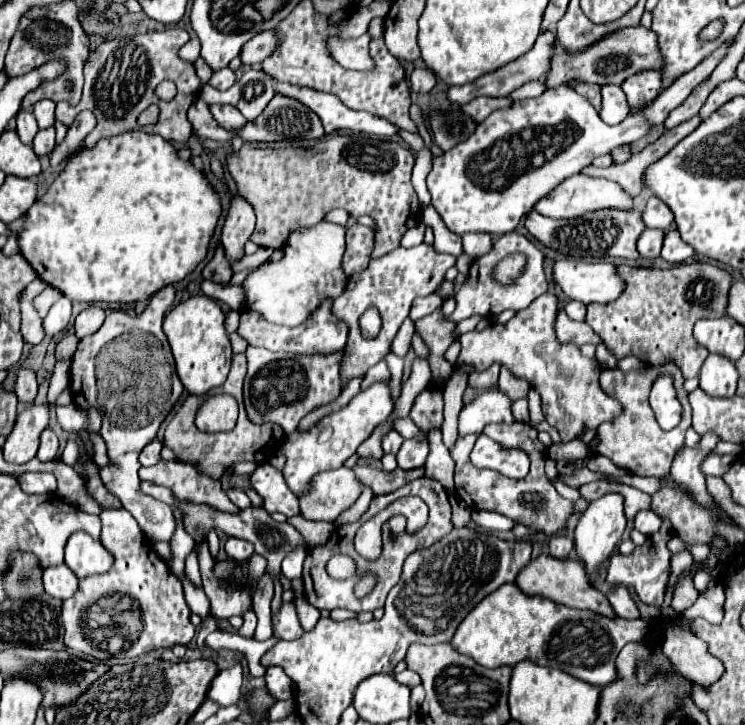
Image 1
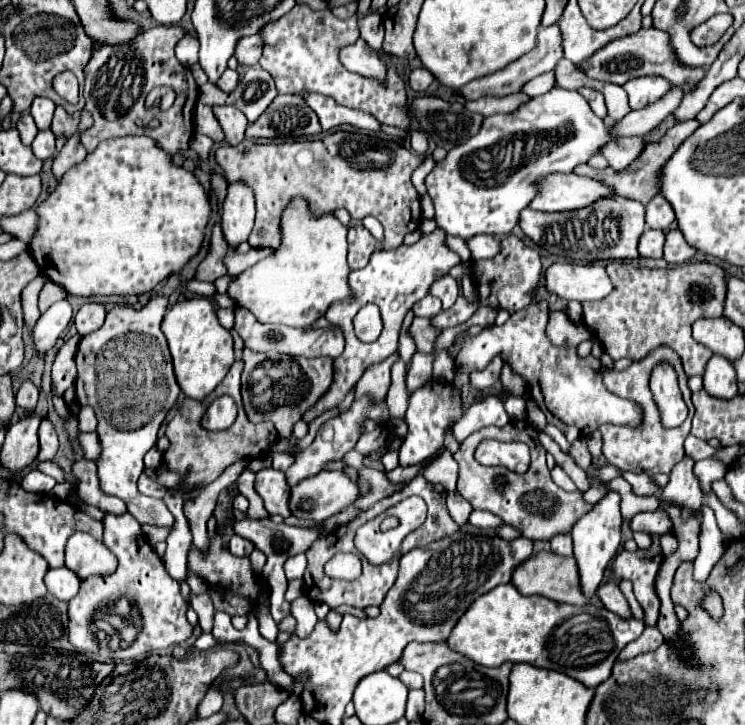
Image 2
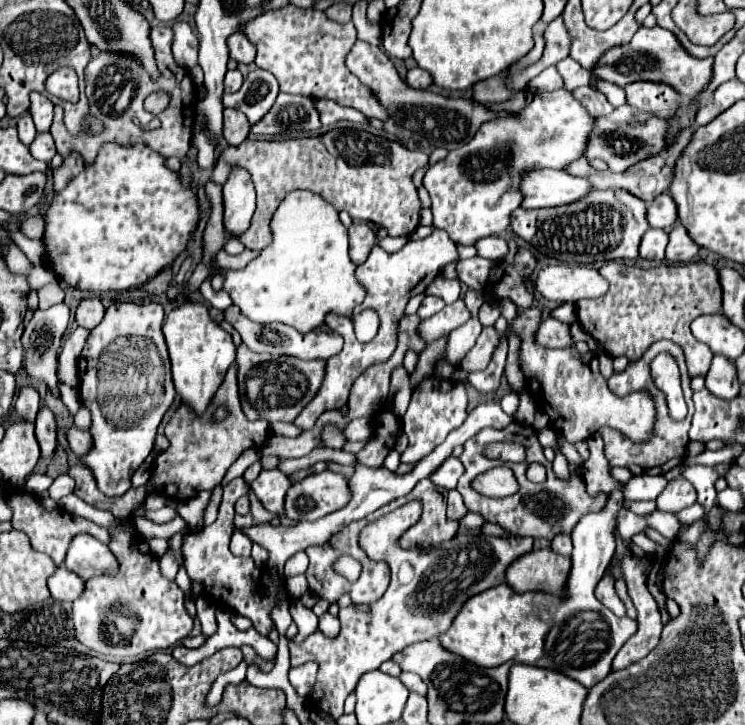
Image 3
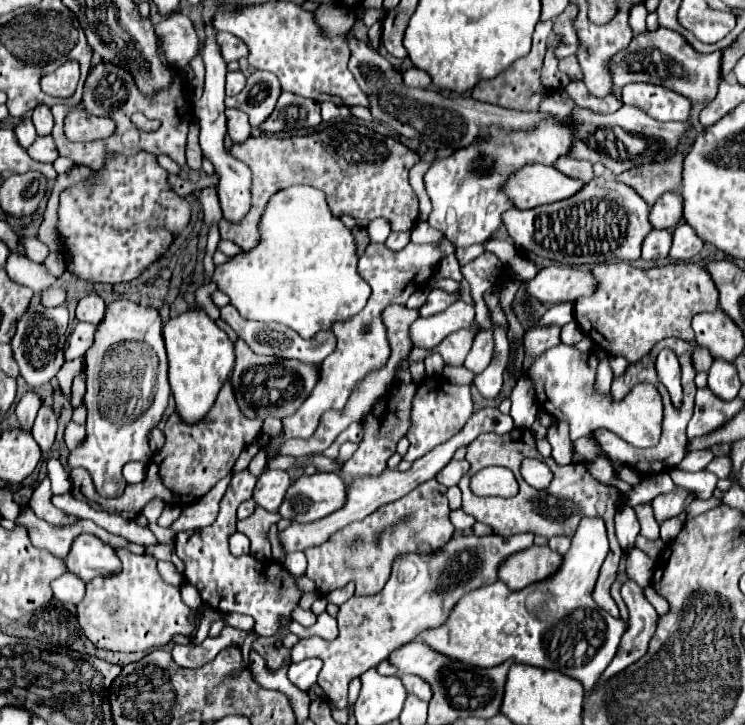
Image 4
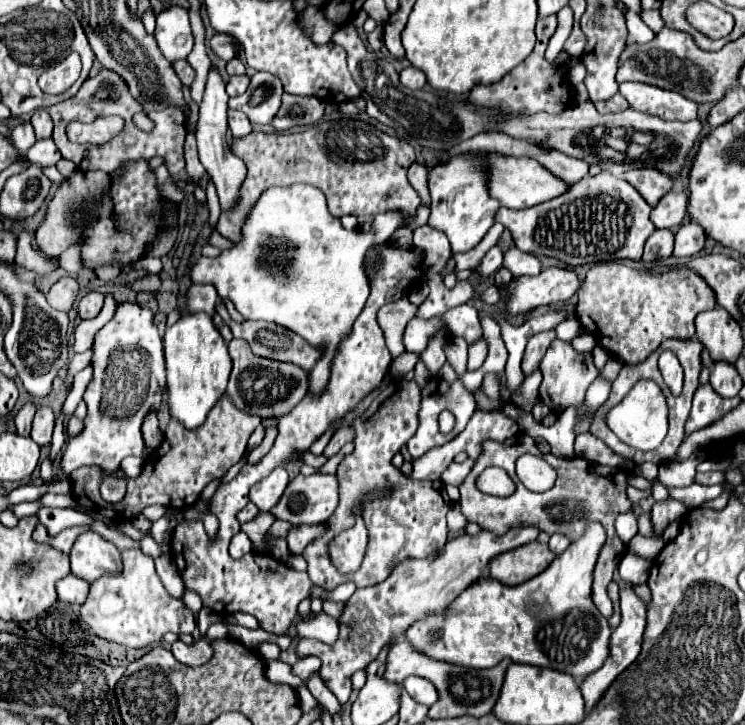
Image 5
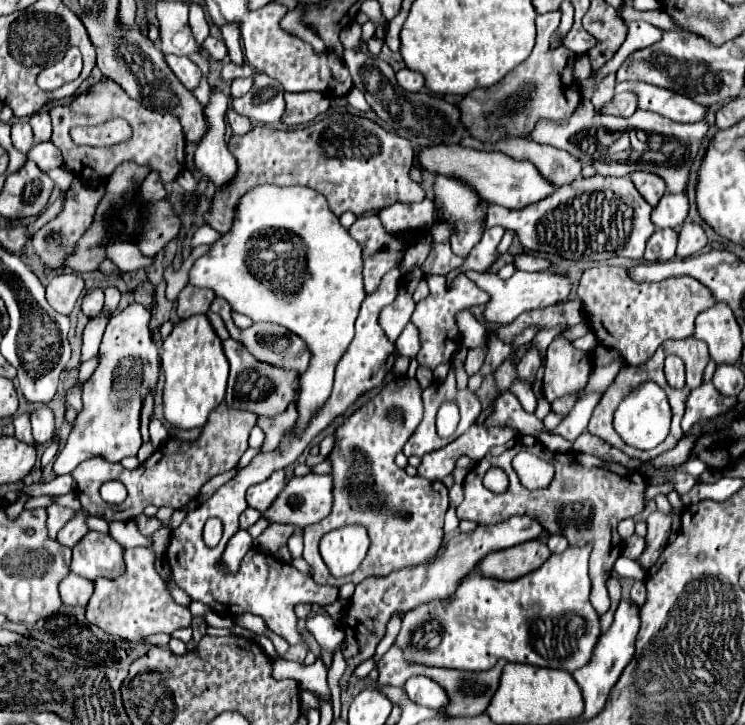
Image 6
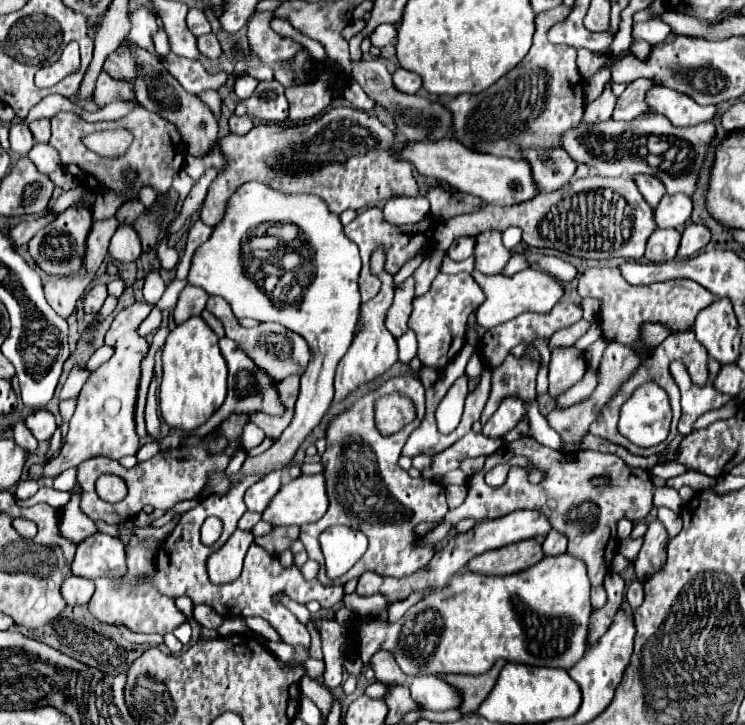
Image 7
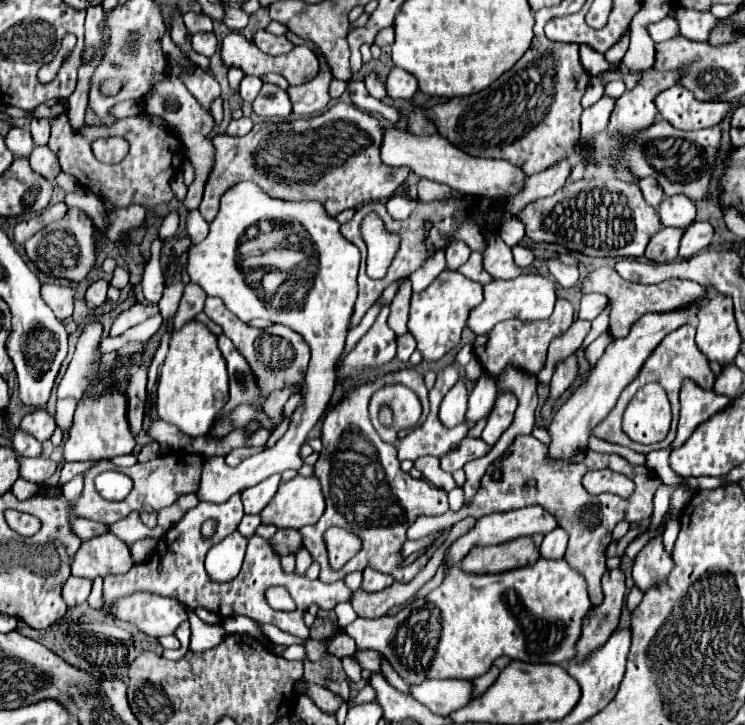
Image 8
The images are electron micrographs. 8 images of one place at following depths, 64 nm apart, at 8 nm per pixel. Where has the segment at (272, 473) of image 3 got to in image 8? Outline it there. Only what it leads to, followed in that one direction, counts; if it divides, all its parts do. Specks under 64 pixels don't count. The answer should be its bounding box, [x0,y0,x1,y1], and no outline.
[242,474,280,514]

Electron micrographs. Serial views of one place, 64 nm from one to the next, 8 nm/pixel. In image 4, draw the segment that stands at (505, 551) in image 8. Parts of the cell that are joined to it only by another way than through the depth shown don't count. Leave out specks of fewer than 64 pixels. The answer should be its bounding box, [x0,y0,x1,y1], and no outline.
[500,546,562,590]

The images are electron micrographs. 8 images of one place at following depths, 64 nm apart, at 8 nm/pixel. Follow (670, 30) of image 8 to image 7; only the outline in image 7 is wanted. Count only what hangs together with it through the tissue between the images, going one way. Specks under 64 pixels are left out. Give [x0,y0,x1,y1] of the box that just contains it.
[632,20,670,46]

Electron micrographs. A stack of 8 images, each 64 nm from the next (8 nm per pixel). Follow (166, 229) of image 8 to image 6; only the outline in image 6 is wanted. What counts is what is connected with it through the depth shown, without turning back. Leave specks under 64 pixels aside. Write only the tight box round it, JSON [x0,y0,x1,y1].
[164,169,197,300]

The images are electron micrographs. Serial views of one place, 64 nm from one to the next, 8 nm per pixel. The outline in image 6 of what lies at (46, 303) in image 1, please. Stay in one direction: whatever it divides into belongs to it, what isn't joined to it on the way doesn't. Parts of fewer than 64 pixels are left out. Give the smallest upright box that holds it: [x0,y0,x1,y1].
[46,272,84,314]

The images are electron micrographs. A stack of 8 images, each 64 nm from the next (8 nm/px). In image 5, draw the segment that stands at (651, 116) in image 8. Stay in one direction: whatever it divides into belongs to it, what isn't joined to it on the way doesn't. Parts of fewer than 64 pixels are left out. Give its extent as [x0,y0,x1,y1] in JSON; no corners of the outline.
[594,94,628,112]

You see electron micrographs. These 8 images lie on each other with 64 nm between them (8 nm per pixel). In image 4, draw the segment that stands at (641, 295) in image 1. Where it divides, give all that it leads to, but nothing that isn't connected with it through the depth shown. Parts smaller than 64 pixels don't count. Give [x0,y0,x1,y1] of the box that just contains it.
[574,262,718,372]

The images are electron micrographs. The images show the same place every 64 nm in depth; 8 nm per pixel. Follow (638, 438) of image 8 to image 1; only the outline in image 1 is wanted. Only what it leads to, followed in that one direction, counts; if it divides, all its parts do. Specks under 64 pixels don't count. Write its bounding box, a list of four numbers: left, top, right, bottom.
[456,294,622,442]

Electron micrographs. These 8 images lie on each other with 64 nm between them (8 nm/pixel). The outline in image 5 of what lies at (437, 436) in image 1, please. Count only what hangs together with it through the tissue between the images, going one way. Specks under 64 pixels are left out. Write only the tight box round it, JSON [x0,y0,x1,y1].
[440,460,474,486]

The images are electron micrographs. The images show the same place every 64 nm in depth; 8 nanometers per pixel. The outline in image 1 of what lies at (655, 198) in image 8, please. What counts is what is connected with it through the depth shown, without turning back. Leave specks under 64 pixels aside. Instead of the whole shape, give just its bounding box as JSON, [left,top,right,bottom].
[582,116,702,196]

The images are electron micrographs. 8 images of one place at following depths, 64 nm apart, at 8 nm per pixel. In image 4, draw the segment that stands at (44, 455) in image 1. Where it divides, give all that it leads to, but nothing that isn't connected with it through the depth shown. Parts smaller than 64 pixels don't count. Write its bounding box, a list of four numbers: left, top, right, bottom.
[32,406,56,454]

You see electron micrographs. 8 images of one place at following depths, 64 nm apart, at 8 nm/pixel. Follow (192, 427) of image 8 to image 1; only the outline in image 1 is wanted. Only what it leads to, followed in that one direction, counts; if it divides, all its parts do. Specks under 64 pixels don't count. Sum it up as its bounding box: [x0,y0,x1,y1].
[164,296,232,394]

